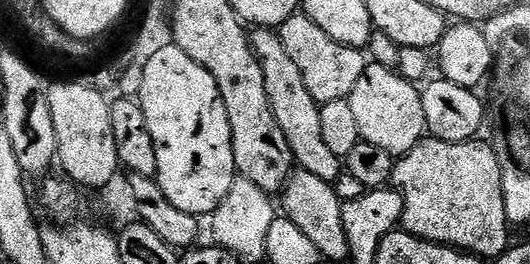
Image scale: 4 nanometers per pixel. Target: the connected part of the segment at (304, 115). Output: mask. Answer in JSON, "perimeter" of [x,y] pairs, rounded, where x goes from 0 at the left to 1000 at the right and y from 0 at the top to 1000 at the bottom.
{"perimeter":[[[481,106],[472,117],[474,178],[492,242],[492,273],[500,288],[500,348],[508,364],[508,394],[530,500],[538,500],[538,530],[545,530],[549,583],[557,595],[557,629],[575,652],[591,652],[591,667],[630,697],[643,655],[643,606],[613,545],[609,504],[606,500],[606,424],[604,390],[583,364],[583,333],[575,333],[575,299],[568,292],[568,273],[560,242],[553,242],[553,223],[545,216],[545,197],[538,197],[538,167],[530,167],[530,136],[511,106]]]}

